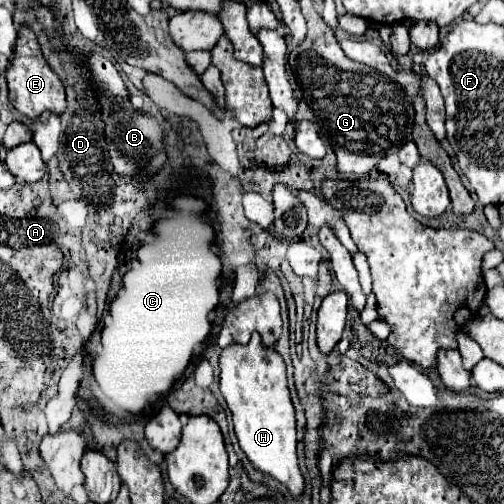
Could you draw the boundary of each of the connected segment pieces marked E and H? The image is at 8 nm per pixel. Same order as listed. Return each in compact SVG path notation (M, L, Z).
M26 25L18 29L18 45L14 47L14 57L6 69L6 77L8 77L8 89L10 89L10 103L28 119L36 121L42 115L42 111L54 111L60 115L66 109L64 85L60 77L46 63L34 31L28 29Z
M258 333L250 343L232 343L220 353L220 391L232 411L238 443L252 465L284 483L294 499L302 497L304 479L296 459L296 419L286 385L286 365L276 349L266 349Z

